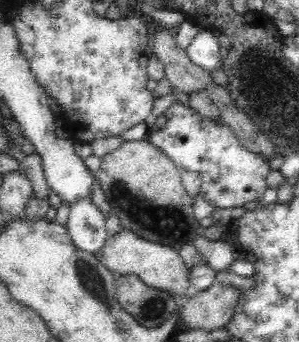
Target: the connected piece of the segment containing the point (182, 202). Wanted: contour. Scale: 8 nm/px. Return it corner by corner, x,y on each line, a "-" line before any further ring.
148,140
125,141
117,150
103,156
96,178
111,206
112,215
117,216
122,226
139,238
179,250
183,244
193,242
197,233
203,233
193,213
192,199
184,190
180,169

